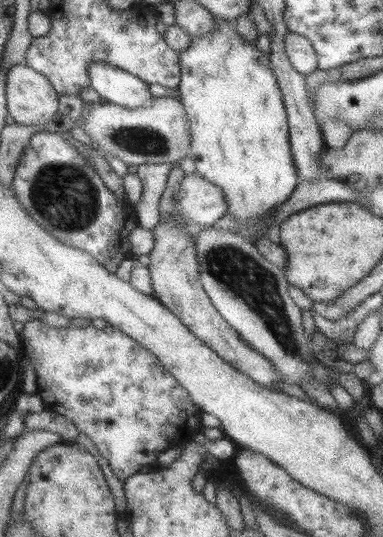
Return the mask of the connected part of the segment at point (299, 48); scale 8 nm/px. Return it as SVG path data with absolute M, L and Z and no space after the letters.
M286 32L284 34L284 53L292 68L302 76L317 69L317 57L310 41L304 36Z

